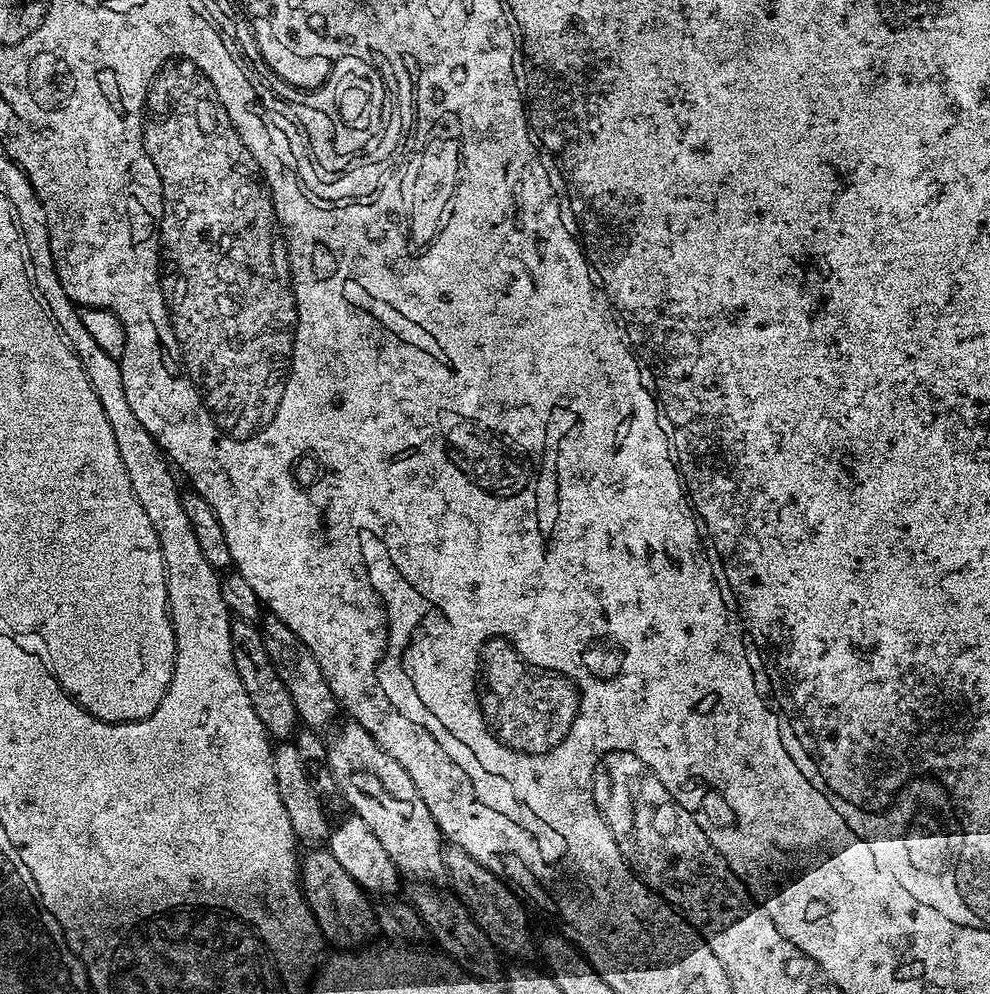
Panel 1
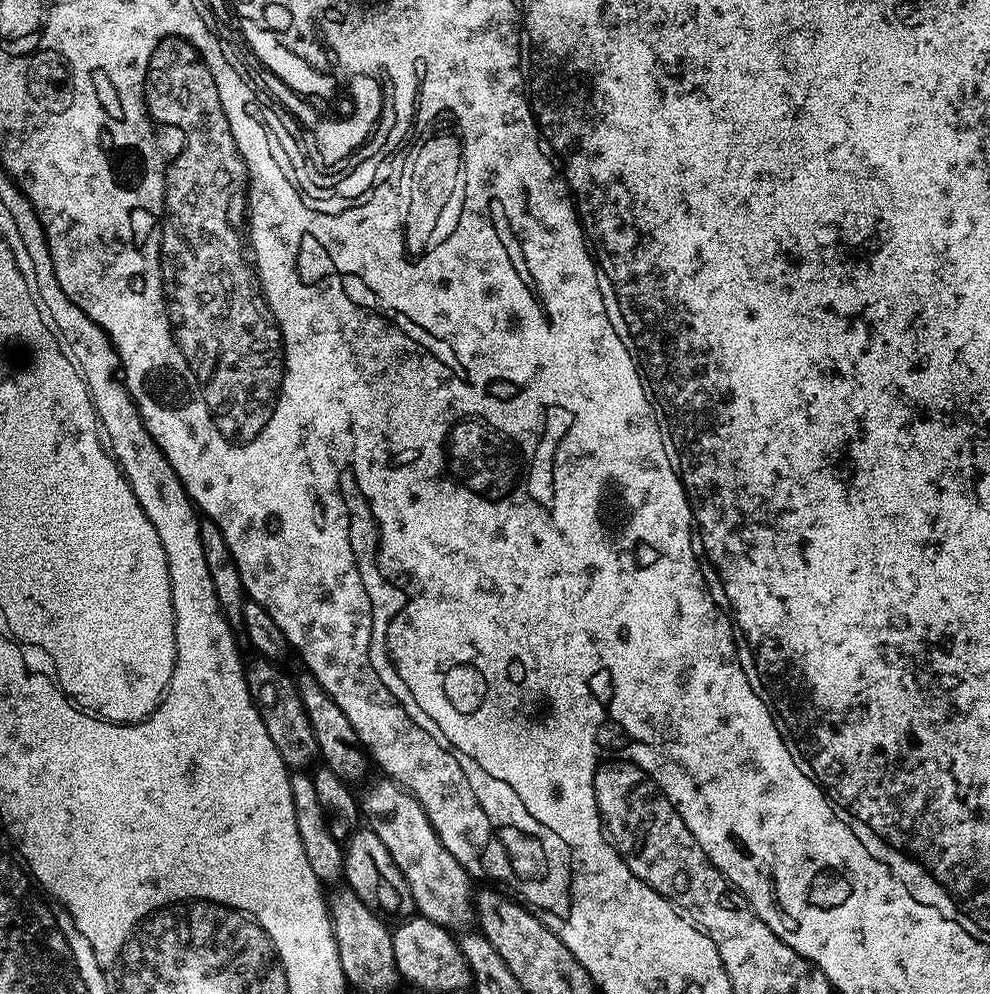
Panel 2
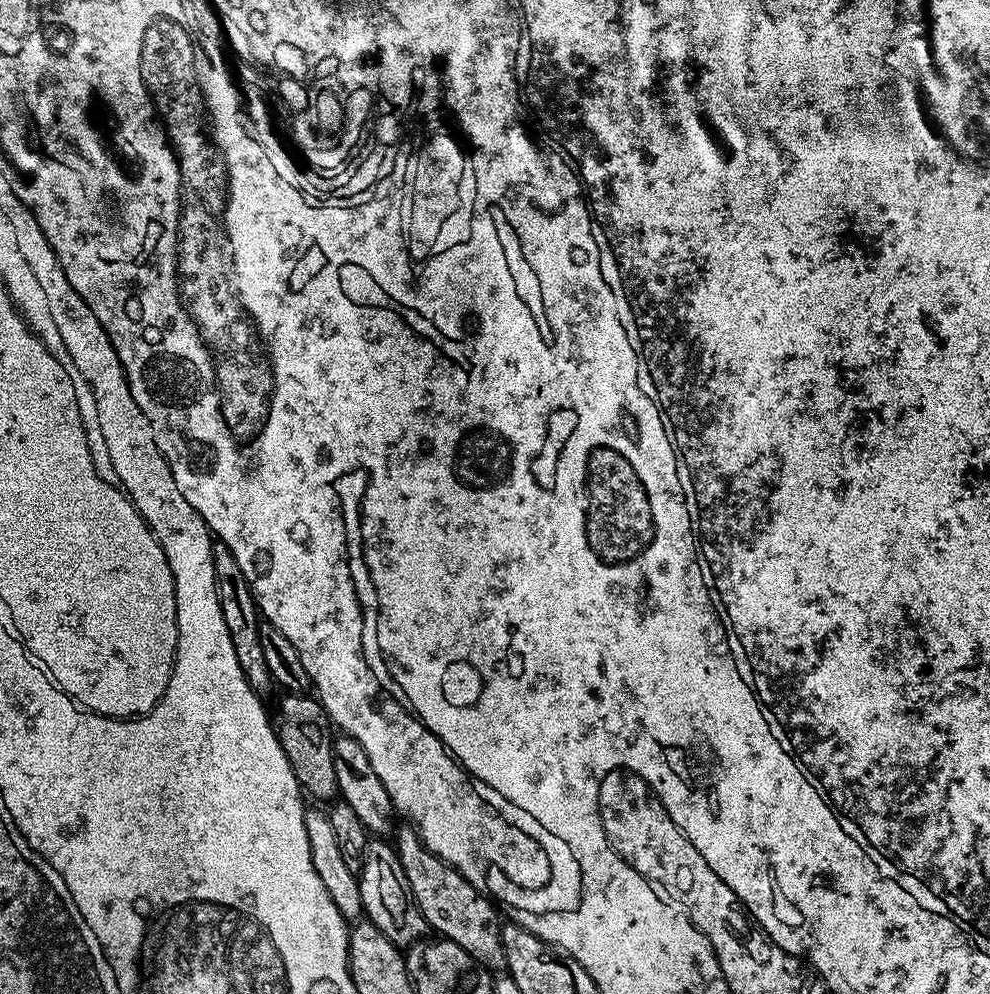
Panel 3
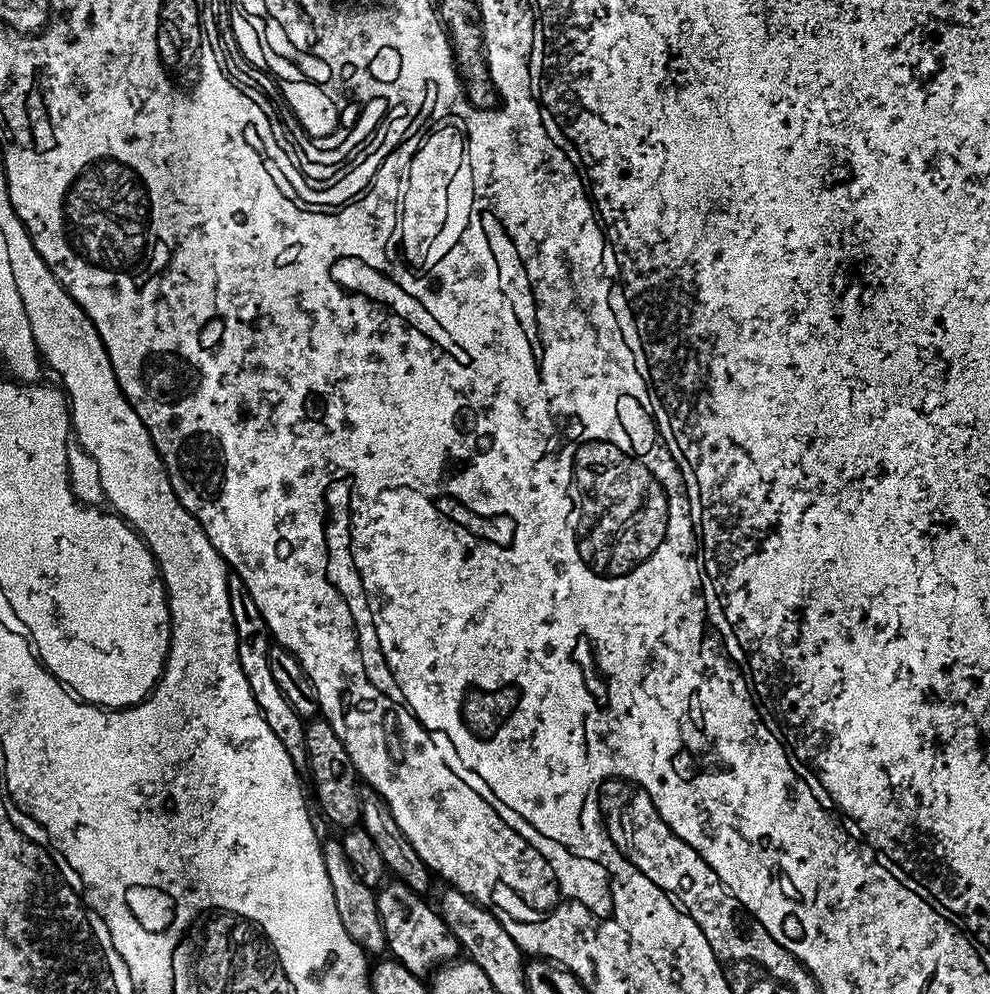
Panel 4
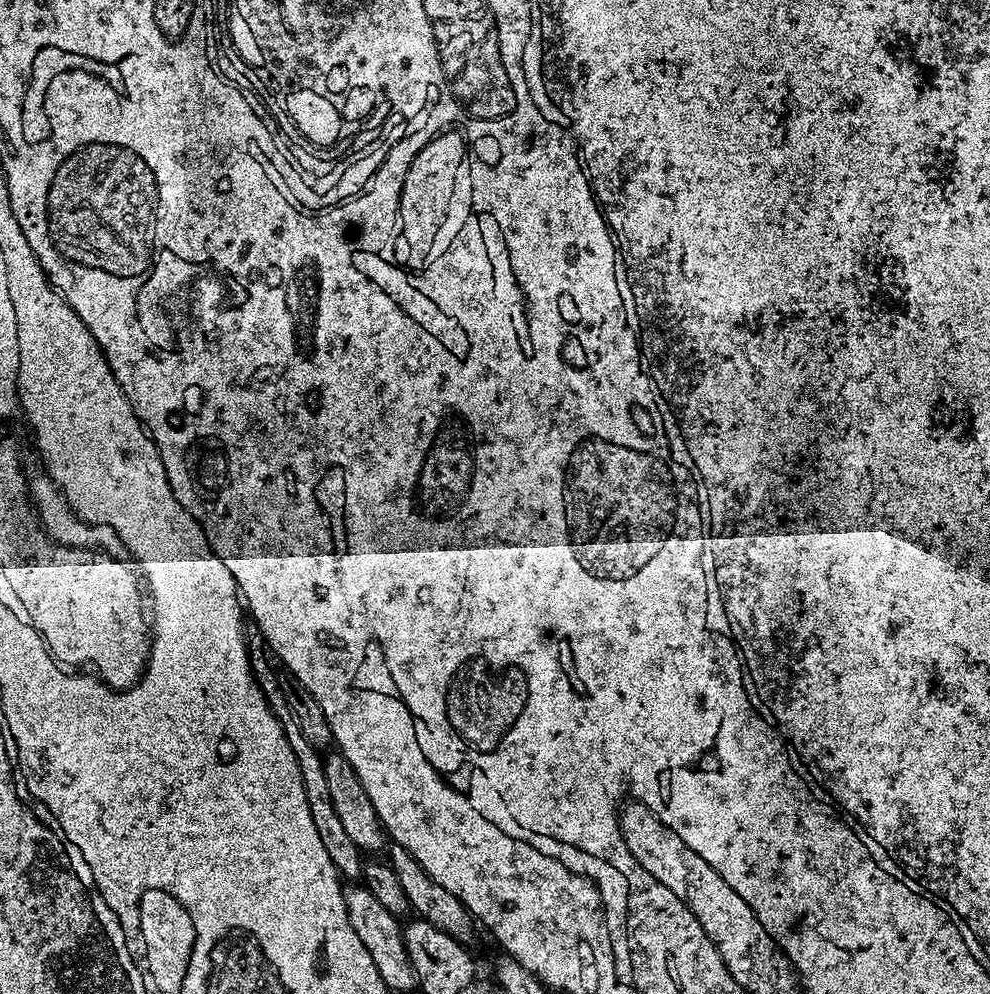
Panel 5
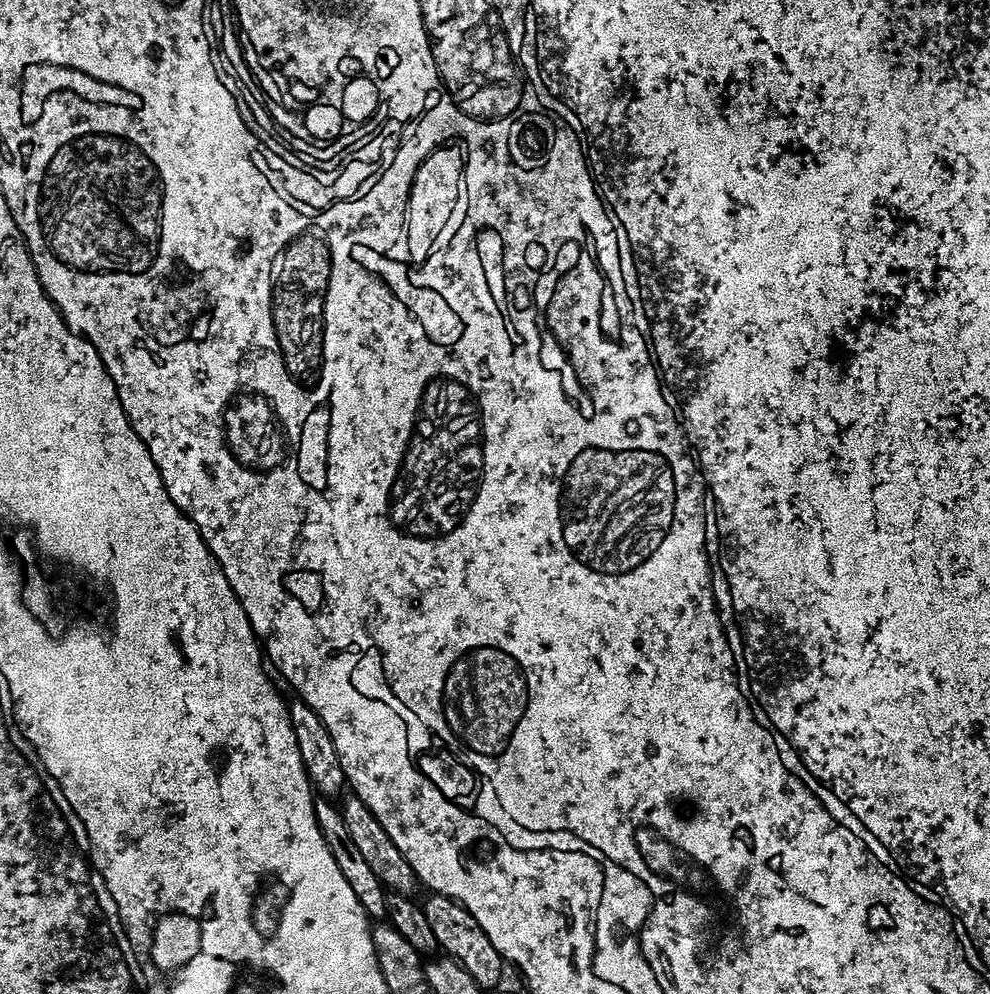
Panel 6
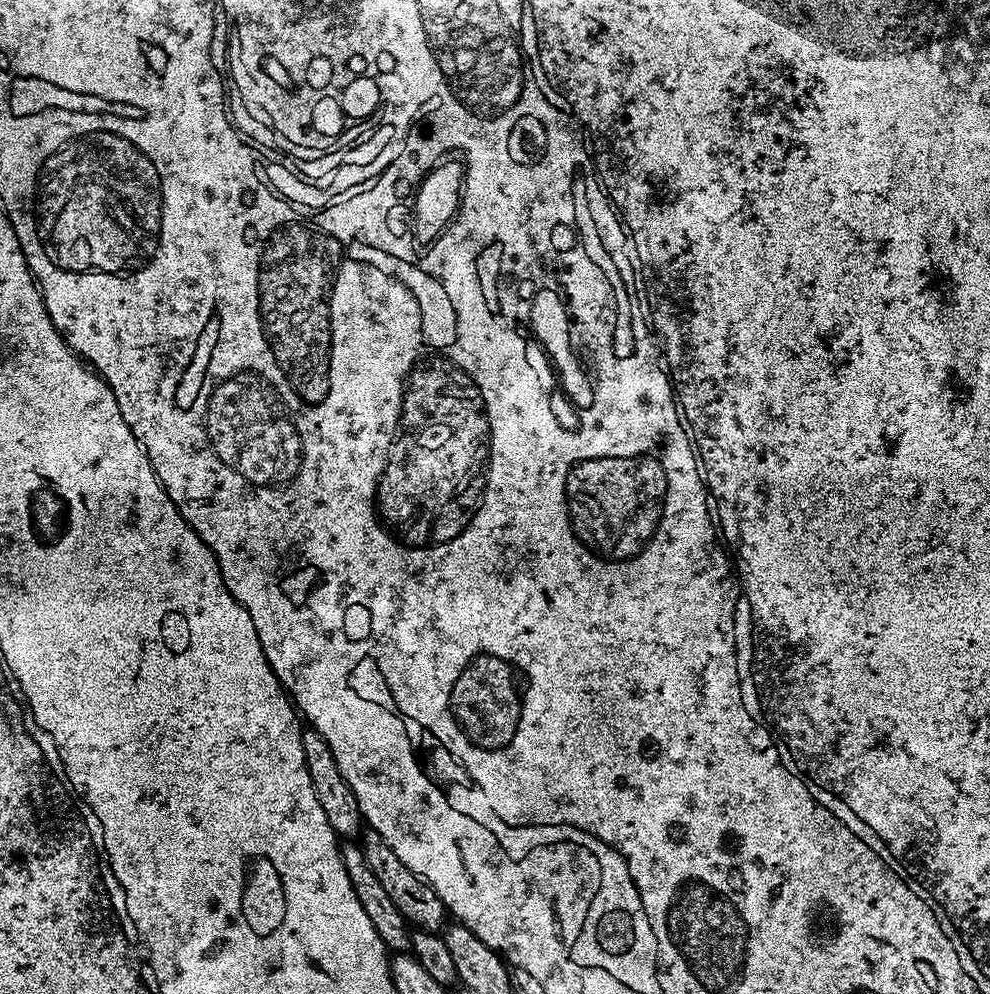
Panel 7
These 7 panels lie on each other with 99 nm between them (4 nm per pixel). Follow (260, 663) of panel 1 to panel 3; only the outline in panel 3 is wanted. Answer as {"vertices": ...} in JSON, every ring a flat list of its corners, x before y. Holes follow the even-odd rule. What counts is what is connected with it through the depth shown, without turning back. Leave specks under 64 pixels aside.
{"vertices":[[284,694,281,697,276,712,274,708,274,727,301,789,316,799,313,801,335,801,338,796,338,774,334,772,334,736,328,733,330,721,326,710,312,694]]}

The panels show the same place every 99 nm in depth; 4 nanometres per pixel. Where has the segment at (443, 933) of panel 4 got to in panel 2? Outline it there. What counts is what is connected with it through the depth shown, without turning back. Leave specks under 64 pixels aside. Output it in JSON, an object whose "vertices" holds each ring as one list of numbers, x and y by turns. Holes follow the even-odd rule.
{"vertices":[[360,826,353,831,346,841,344,854,344,875,348,880,347,887,377,916,388,922,403,922,411,920,416,912,416,903,410,894,410,886,406,878,402,878,402,870,394,866,394,858,390,858,390,850,374,830,367,826]]}

